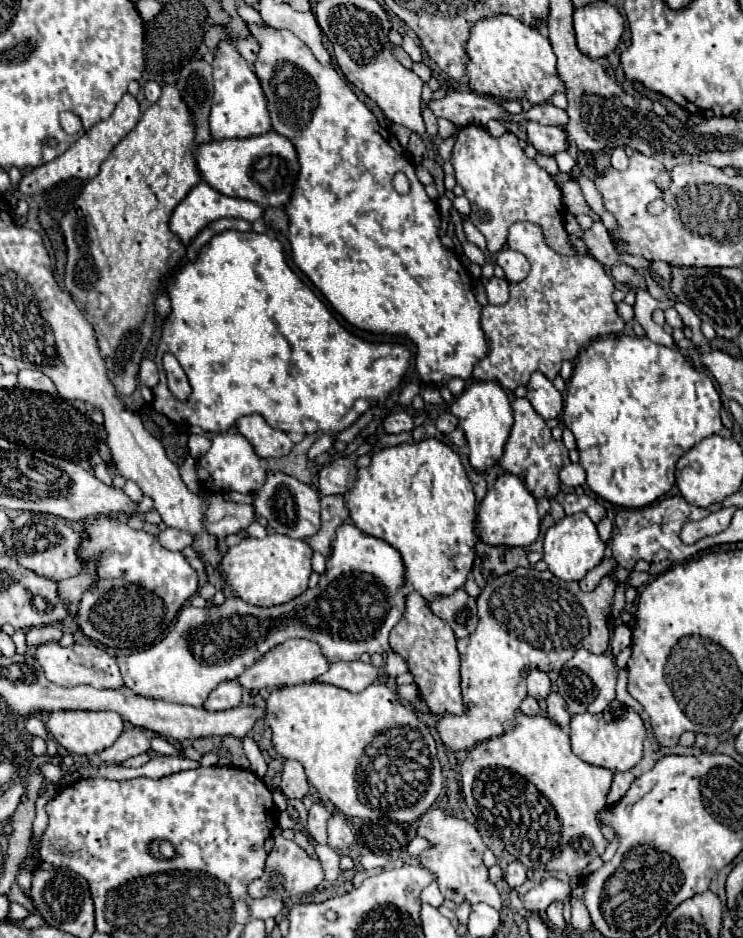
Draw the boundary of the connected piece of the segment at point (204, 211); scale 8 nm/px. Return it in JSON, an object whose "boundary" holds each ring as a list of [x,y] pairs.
{"boundary":[[[198,182],[190,192],[188,196],[176,206],[176,210],[172,212],[172,218],[170,218],[170,230],[180,236],[180,240],[184,244],[188,244],[204,226],[208,226],[210,222],[218,220],[218,218],[242,218],[242,220],[248,220],[248,222],[254,222],[262,216],[262,208],[250,200],[240,200],[240,198],[230,198],[230,196],[224,196],[216,190],[212,190],[206,182]]]}

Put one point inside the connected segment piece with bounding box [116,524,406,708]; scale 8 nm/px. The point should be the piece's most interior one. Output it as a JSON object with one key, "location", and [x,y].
{"location":[358,601]}

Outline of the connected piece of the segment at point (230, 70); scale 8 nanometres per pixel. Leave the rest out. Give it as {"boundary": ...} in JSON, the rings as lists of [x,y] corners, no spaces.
{"boundary":[[[222,40],[218,44],[212,60],[212,76],[214,76],[214,100],[210,112],[212,138],[226,140],[226,138],[250,138],[266,134],[270,130],[270,116],[264,92],[260,88],[254,70],[240,56],[232,40]]]}

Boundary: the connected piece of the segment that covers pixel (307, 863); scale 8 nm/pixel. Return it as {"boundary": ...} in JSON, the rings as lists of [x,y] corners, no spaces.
{"boundary":[[[276,828],[272,832],[272,838],[274,838],[274,848],[272,848],[272,852],[266,858],[264,876],[258,878],[258,880],[254,880],[248,886],[248,896],[250,898],[262,898],[262,896],[274,894],[278,888],[288,890],[288,894],[304,894],[304,892],[314,890],[316,886],[320,886],[320,882],[324,880],[324,870],[322,870],[320,862],[318,860],[312,860],[294,840],[286,840],[282,836],[282,830],[280,828]]]}

